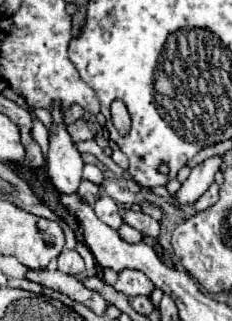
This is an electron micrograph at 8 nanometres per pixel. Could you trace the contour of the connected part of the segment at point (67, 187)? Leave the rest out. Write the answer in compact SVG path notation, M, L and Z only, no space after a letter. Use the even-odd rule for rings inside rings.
M59 105L51 109L53 127L49 129L49 165L47 175L59 193L75 193L81 181L83 161L75 143L71 141Z

